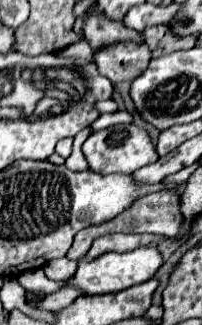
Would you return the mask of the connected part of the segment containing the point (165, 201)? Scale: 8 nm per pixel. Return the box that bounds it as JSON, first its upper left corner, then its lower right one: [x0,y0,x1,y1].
[67,191,183,255]

